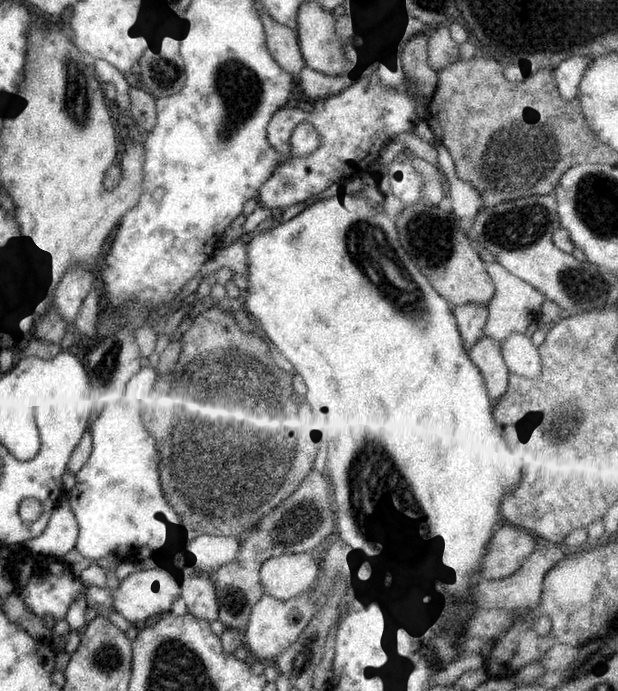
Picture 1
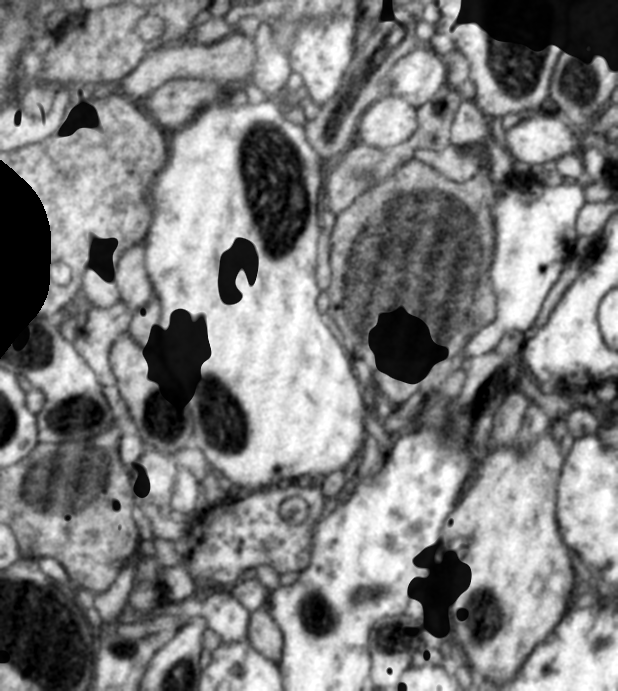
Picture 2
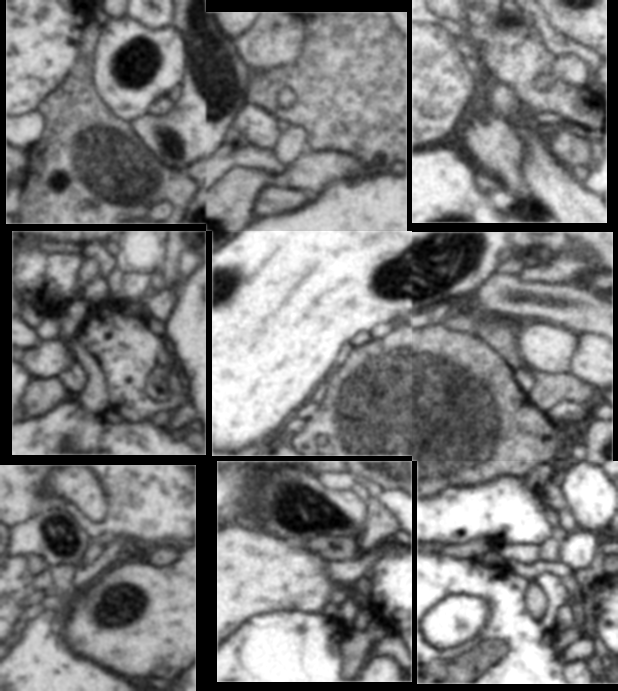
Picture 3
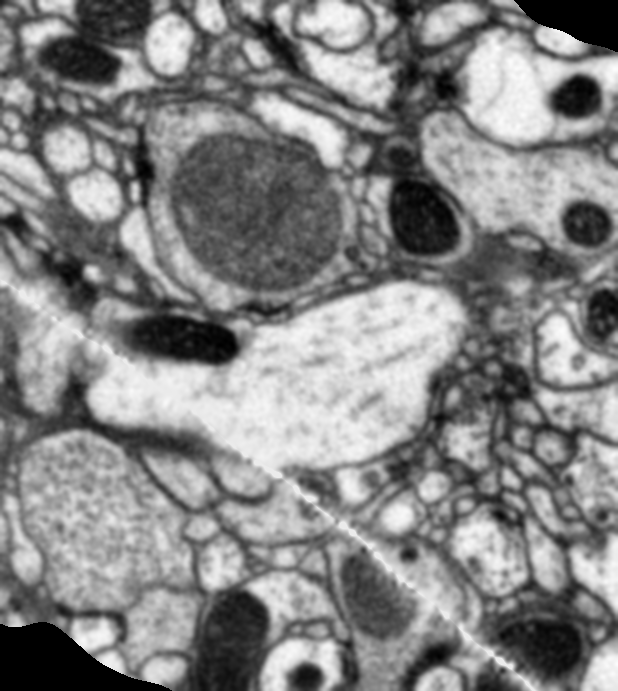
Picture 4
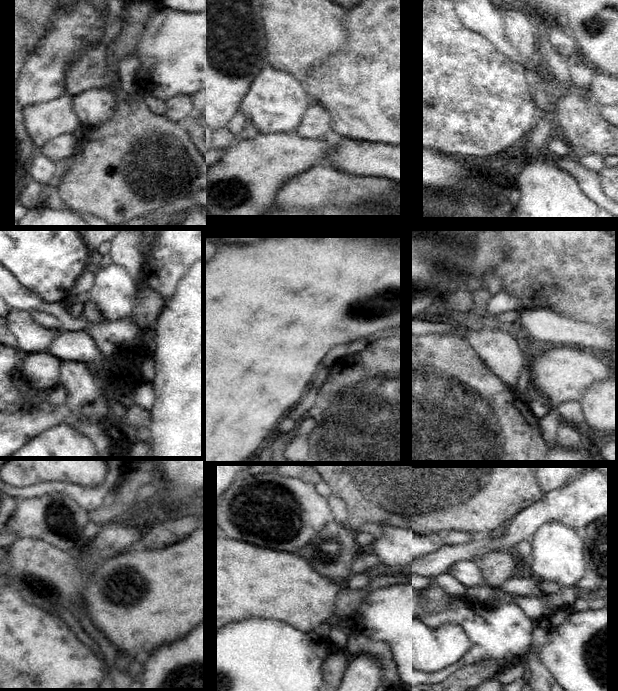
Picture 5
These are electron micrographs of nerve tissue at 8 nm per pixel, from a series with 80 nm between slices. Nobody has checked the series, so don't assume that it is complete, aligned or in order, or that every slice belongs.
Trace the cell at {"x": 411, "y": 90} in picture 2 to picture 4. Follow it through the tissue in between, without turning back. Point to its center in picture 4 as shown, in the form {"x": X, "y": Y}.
{"x": 65, "y": 148}

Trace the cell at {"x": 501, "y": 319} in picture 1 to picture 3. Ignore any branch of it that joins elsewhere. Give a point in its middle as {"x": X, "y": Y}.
{"x": 228, "y": 156}

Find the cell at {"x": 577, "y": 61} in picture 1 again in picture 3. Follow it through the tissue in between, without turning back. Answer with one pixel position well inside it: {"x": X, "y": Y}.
{"x": 21, "y": 131}

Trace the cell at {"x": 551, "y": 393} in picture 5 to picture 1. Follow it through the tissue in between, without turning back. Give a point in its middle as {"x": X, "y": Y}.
{"x": 284, "y": 577}

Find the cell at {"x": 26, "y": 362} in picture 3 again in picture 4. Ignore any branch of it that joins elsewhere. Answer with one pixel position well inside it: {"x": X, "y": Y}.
{"x": 529, "y": 468}

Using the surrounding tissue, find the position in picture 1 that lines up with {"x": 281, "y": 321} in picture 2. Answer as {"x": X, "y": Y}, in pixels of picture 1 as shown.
{"x": 336, "y": 363}

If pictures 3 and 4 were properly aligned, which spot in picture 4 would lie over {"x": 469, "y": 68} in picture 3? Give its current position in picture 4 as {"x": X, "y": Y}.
{"x": 21, "y": 476}

